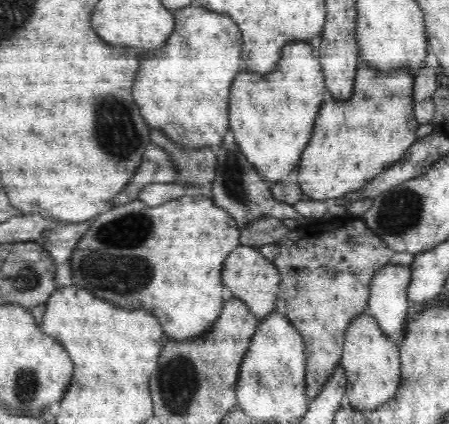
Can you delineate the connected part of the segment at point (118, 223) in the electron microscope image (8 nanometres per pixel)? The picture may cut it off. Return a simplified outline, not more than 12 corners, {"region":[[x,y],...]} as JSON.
{"region":[[158,129],[190,193],[95,217],[72,283],[147,305],[166,340],[219,319],[240,228],[211,148]]}

